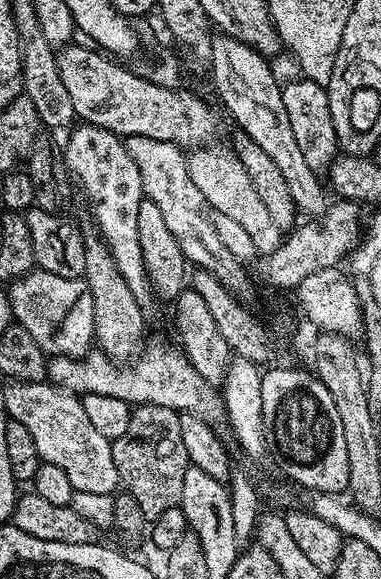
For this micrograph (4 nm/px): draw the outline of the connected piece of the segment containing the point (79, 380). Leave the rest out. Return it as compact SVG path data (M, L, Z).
M154 344L149 348L150 345L129 366L119 366L101 350L91 351L81 358L55 356L48 364L48 380L55 387L79 397L108 394L112 398L125 400L131 406L168 406L177 413L196 414L196 418L208 425L213 425L214 420L227 419L221 391L196 372L185 354L176 348L165 348L162 344Z

